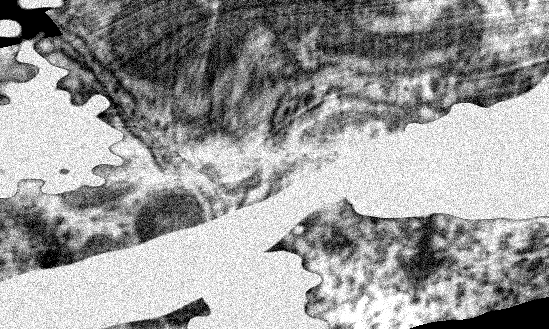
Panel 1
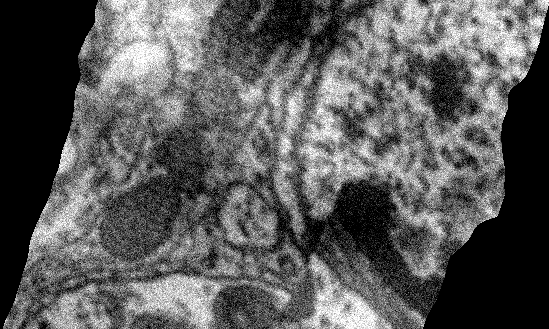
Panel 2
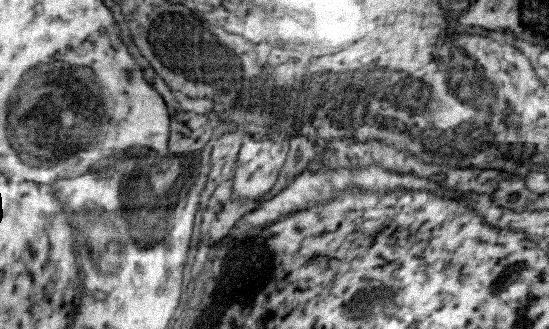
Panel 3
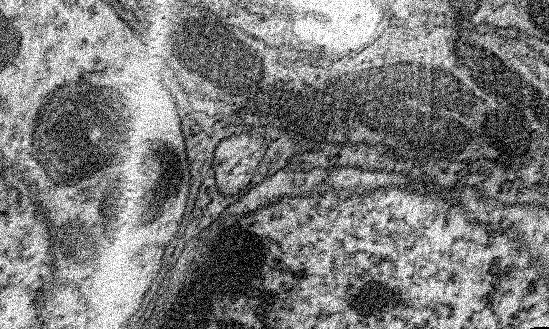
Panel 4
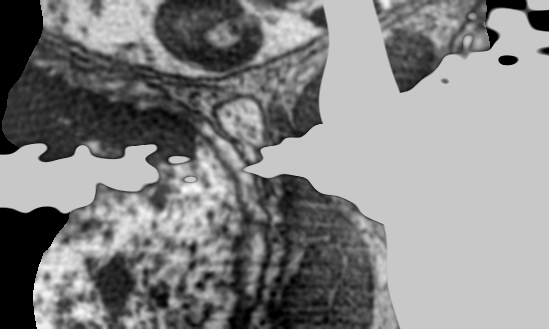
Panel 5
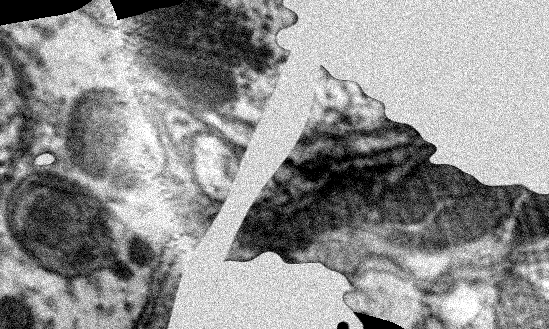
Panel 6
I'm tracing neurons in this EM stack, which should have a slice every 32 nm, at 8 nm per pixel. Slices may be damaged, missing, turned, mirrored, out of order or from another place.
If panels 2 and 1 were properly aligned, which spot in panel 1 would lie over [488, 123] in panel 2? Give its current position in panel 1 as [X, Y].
[411, 319]

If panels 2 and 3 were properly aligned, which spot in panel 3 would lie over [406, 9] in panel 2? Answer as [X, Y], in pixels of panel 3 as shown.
[485, 249]

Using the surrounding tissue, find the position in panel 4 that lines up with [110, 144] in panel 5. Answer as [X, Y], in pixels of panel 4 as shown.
[230, 295]

